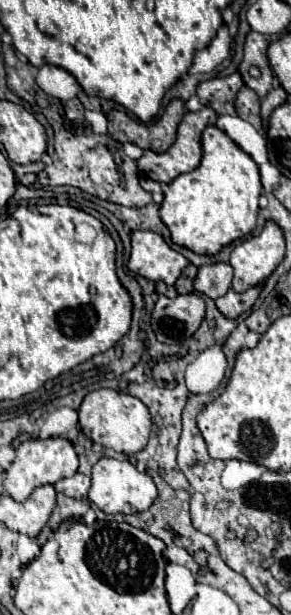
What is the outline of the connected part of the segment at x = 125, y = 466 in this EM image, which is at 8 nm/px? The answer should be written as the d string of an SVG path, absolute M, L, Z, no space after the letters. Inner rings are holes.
M103 457L93 467L93 483L89 489L89 501L105 513L139 513L153 505L159 491L155 481L135 467L129 459L111 459Z

